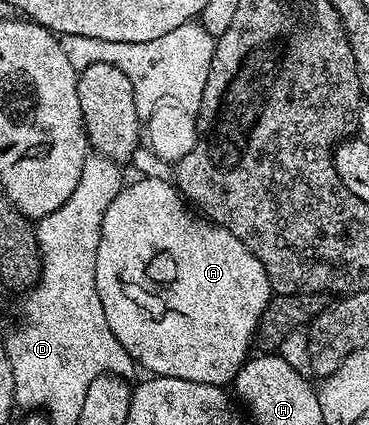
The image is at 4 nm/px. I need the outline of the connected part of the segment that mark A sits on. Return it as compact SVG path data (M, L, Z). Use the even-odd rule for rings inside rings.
M135 178L132 184L130 181L121 189L117 198L113 198L113 202L109 202L109 210L105 210L105 218L101 222L101 242L97 246L97 294L101 298L101 310L105 310L105 322L109 322L109 330L113 330L117 342L121 342L121 346L131 356L132 361L147 371L144 373L151 376L185 378L198 384L227 386L234 381L239 369L249 359L251 344L253 348L253 341L259 331L259 319L265 306L271 301L273 289L267 271L263 269L257 257L233 234L229 234L229 230L196 215L171 180Z

